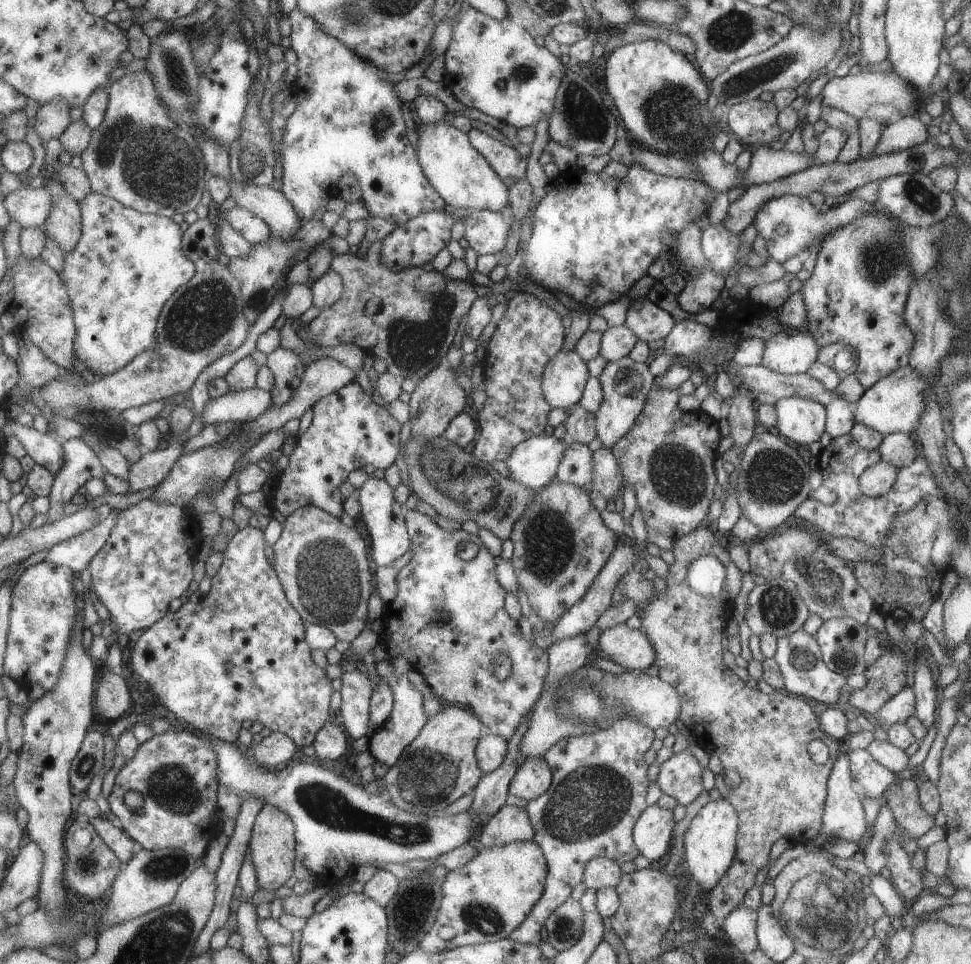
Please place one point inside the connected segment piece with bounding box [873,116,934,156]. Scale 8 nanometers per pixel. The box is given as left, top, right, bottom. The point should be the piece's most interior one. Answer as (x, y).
(906, 132)

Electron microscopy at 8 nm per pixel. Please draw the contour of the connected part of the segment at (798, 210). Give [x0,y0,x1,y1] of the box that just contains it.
[752,194,875,263]

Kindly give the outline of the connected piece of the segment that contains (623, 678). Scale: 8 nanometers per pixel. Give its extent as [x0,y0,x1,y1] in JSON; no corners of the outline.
[515,663,679,765]

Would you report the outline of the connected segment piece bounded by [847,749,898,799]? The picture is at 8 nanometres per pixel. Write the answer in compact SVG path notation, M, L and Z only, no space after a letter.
M866 749L848 750L848 765L852 779L857 782L865 798L879 798L898 776L875 762Z

